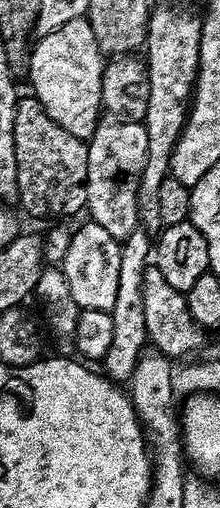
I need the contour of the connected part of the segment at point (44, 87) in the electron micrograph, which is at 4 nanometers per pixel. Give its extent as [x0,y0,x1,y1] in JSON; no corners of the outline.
[29,17,105,140]

